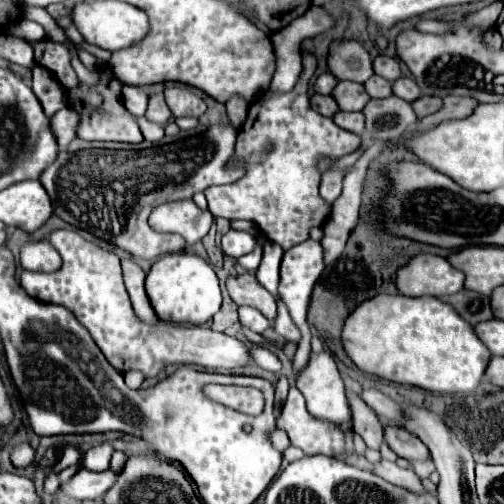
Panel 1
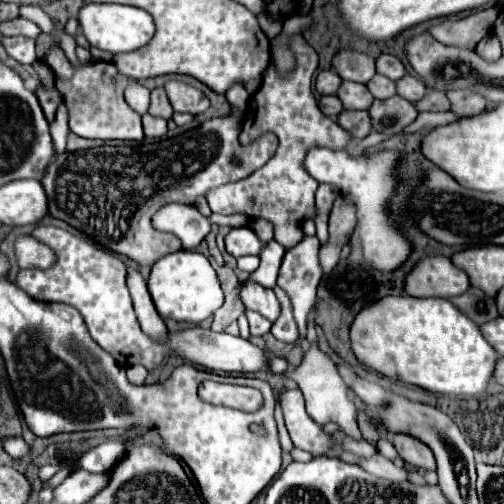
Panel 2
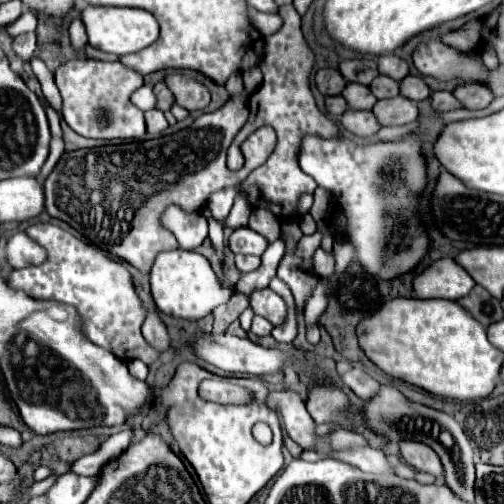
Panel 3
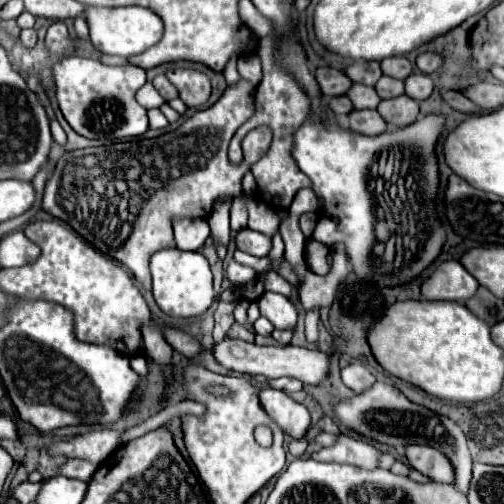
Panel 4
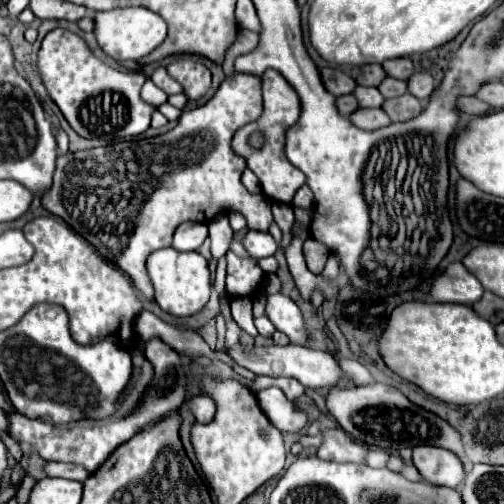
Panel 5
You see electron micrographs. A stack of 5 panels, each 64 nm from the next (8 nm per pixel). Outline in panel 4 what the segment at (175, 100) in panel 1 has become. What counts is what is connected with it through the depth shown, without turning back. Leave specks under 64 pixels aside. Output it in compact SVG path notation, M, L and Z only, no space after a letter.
M172 68L166 72L166 76L178 88L178 96L188 108L198 108L208 102L210 80L202 72L190 68Z

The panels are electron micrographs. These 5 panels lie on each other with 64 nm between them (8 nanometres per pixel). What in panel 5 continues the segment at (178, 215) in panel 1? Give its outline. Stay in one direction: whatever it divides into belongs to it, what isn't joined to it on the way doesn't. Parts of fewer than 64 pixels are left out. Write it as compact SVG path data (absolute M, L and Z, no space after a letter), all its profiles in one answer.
M184 222L174 232L172 248L180 250L180 252L198 250L202 246L202 242L206 240L206 236L208 236L208 226L206 224L200 224L200 222Z

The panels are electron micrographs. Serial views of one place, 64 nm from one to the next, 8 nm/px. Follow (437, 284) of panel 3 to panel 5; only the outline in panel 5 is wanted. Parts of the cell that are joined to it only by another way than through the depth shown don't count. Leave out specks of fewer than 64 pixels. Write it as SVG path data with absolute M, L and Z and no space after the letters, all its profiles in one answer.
M452 262L448 268L436 276L430 286L430 296L434 302L458 302L472 304L480 300L484 288L480 280L470 274L462 262Z

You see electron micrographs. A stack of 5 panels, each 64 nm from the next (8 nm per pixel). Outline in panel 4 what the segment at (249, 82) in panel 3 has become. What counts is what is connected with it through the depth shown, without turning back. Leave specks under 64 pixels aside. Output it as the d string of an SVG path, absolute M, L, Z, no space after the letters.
M252 56L252 58L240 58L238 60L238 72L244 80L248 80L250 84L258 86L260 84L260 76L262 76L262 66L260 66L260 58Z

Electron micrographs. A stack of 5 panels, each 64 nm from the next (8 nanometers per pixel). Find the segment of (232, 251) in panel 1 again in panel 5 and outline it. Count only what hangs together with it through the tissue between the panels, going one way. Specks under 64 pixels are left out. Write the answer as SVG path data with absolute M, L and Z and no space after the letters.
M248 230L242 238L242 244L246 246L248 254L254 258L266 258L272 256L278 246L274 242L274 238L268 232L256 232L256 230Z

